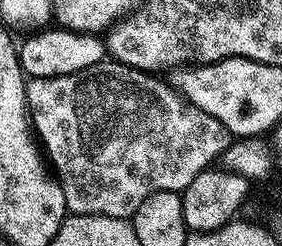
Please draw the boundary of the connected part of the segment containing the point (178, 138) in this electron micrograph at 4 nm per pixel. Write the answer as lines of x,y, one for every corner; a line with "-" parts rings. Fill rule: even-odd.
106,57
101,62
83,69
79,73
70,75
56,75
55,77
30,78
25,84
25,105
29,112
32,130
55,172
55,178
61,184
63,197
65,198
66,212
74,215
106,215
116,219
129,219
143,205
143,201
151,193
156,191
182,192
200,171
206,170
205,155
224,156
231,142
228,128
213,117
211,113
205,113
181,93
176,86
168,87
157,73
141,71
138,67
132,67
126,63
118,63
112,57

